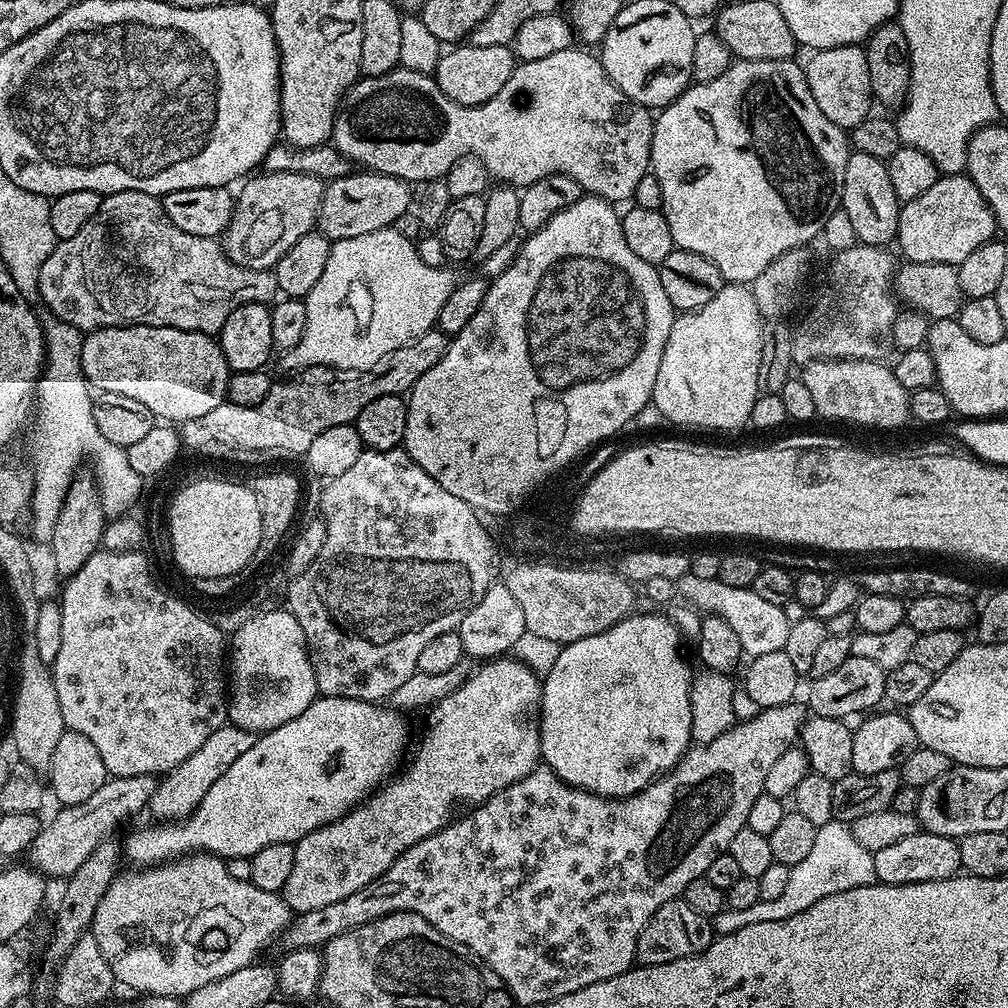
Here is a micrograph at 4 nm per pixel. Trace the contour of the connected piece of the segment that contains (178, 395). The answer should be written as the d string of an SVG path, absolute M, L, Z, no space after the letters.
M123 324L113 328L96 328L84 336L80 365L84 371L84 379L88 381L89 385L97 393L109 392L110 394L122 394L126 398L135 398L137 402L142 402L142 406L146 406L146 410L150 410L164 422L183 422L190 418L202 418L202 414L210 414L210 410L214 410L214 406L223 404L228 399L230 369L226 358L222 354L219 343L206 332L191 332L190 330L178 330L177 328L155 328L145 324Z

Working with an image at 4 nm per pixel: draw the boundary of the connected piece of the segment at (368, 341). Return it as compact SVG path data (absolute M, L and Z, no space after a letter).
M393 226L382 230L373 230L371 234L358 234L358 238L342 238L341 240L332 241L330 258L326 258L326 267L322 270L322 278L318 278L318 282L314 285L314 290L310 290L310 294L303 297L303 302L306 306L306 331L302 333L298 346L294 346L286 353L286 360L289 360L292 364L320 364L316 366L319 366L321 369L341 368L354 373L364 372L367 368L372 368L374 362L386 358L386 354L390 354L390 350L398 350L398 346L406 346L406 342L433 331L438 318L438 310L442 310L442 302L446 302L446 298L450 298L450 294L458 283L458 277L451 272L451 267L435 268L422 262L417 245L412 240L411 242L408 241L398 229L399 227Z

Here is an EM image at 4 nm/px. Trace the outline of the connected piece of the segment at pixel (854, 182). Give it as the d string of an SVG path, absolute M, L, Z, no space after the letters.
M849 151L840 202L842 216L844 212L853 234L856 235L855 239L859 243L888 246L888 243L896 240L902 202L894 194L894 186L890 183L888 165L885 161L870 158L870 154Z

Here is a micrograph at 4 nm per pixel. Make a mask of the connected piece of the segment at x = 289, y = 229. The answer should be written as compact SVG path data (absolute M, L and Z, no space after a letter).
M264 172L256 175L243 181L244 189L240 196L238 192L235 197L232 217L222 234L222 247L228 258L238 266L272 270L282 254L286 254L286 250L298 242L298 238L316 228L325 181L310 174L289 172Z

